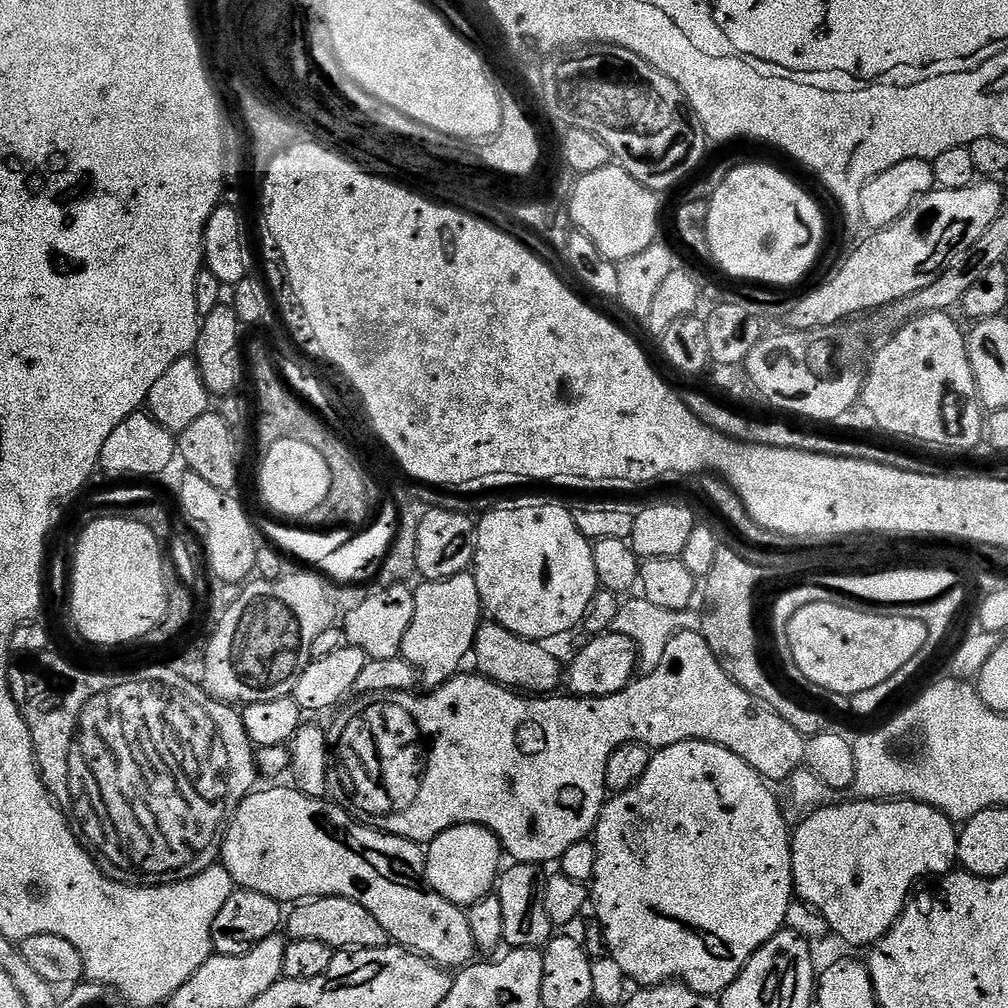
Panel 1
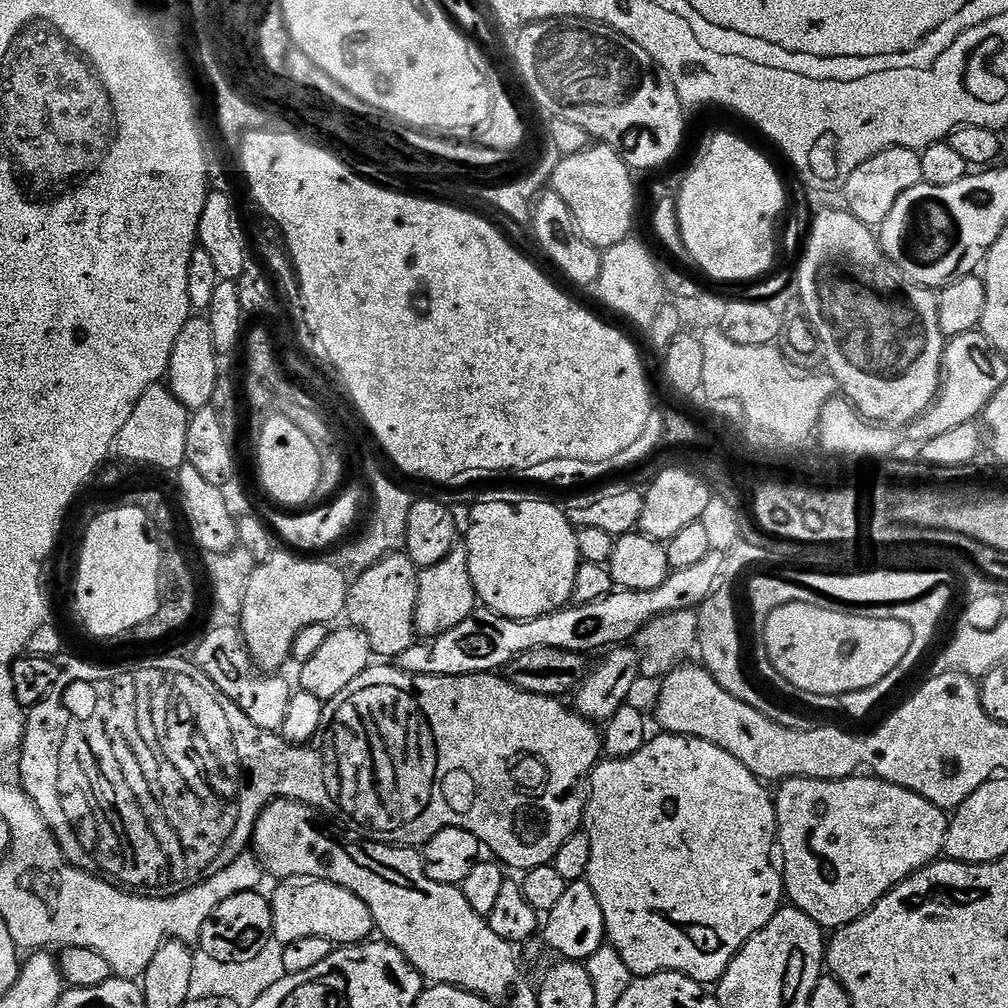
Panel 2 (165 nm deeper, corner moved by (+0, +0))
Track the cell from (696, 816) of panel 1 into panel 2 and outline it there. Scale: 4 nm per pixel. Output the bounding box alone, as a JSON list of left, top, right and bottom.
[582,735,785,986]

